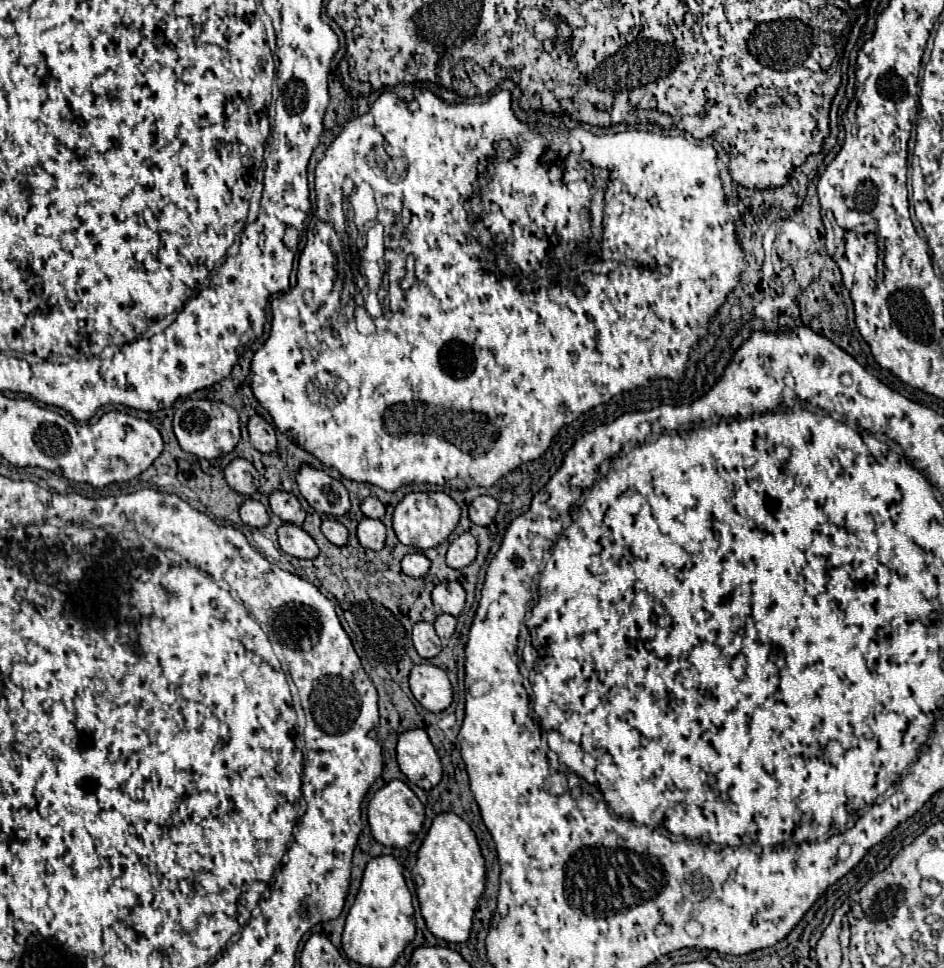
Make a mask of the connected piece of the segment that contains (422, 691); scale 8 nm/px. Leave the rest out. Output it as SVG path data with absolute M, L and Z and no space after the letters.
M416 664L410 672L410 690L414 698L430 712L440 712L452 702L452 686L446 672L432 664Z

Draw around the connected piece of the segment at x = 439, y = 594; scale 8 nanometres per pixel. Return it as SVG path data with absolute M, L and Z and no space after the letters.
M444 582L444 584L436 584L436 588L432 590L432 602L438 604L442 608L442 612L458 616L464 608L466 602L466 594L460 582Z

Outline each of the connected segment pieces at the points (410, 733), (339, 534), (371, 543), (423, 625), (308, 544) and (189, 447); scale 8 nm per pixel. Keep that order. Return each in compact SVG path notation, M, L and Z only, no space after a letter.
M422 728L406 730L398 736L398 764L408 780L424 790L434 788L442 778L440 758Z
M324 518L322 520L322 532L324 536L336 544L336 546L344 546L346 540L348 540L348 530L344 524L340 524L338 520L332 520L332 518Z
M362 518L358 522L358 540L364 548L380 550L386 540L386 528L380 520L374 518Z
M416 622L412 630L412 642L422 658L432 658L440 652L442 642L430 622Z
M284 522L278 528L278 542L280 542L280 548L294 558L316 558L318 556L318 546L312 540L312 536L296 524Z
M182 400L174 410L174 434L182 446L184 452L190 452L198 458L218 458L220 454L228 454L234 450L234 446L240 440L240 426L238 426L238 414L234 408L230 408L224 402L212 402L210 400Z

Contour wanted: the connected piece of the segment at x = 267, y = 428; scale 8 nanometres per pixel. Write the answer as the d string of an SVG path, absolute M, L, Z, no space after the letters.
M260 414L250 416L248 432L254 448L258 448L260 452L272 452L276 448L276 430Z

